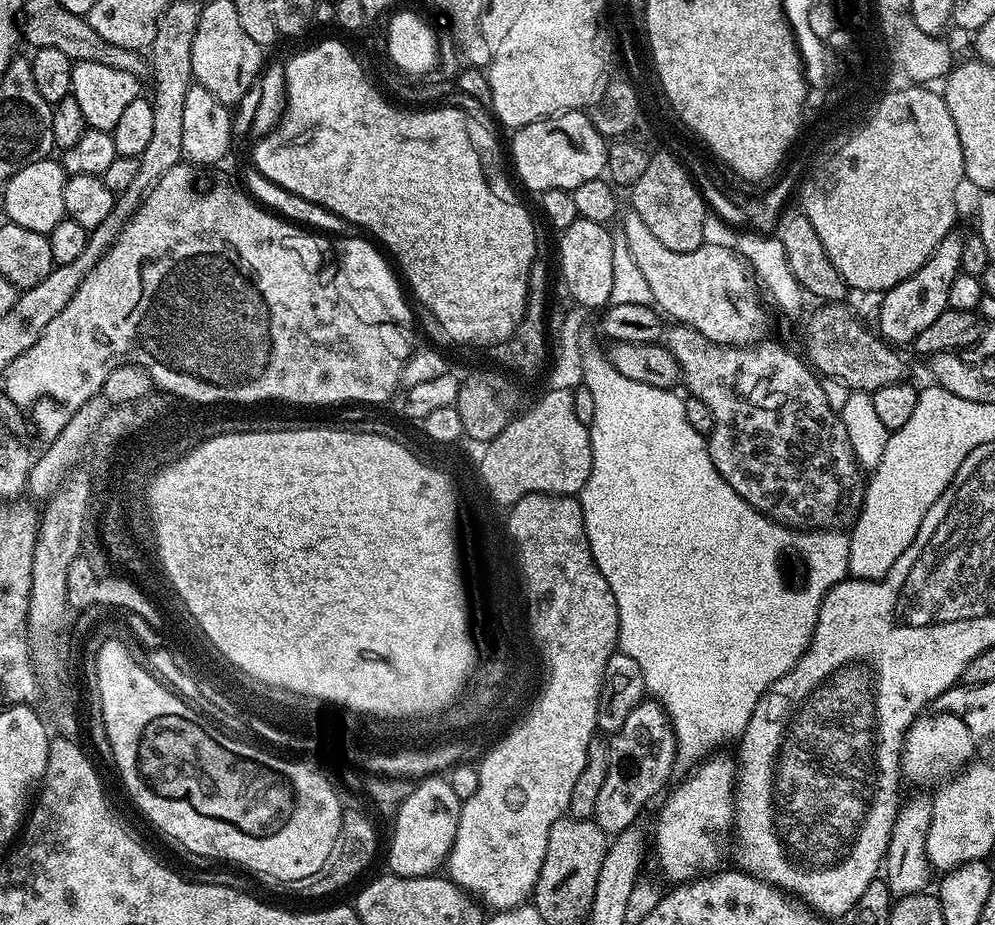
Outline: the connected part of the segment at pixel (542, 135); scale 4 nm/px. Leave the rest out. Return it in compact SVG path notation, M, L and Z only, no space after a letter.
M583 111L560 112L545 120L530 122L515 129L512 136L512 164L520 180L533 194L546 190L566 190L582 186L582 182L599 180L606 172L608 149L601 136Z

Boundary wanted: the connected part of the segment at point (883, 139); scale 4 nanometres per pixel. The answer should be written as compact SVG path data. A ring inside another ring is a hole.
M901 86L897 95L889 96L884 105L881 105L880 112L877 112L869 128L865 129L861 136L857 136L852 144L844 148L839 159L836 159L823 173L824 181L817 186L816 193L805 204L802 204L802 211L806 214L806 218L810 218L810 226L814 226L814 234L822 238L822 246L830 262L834 262L838 274L844 279L849 289L856 291L857 288L860 292L883 294L888 289L906 282L906 278L910 278L910 274L917 272L930 258L930 254L934 254L938 242L942 242L942 238L946 238L953 231L952 223L956 220L956 191L959 190L960 183L963 185L966 180L964 155L962 142L958 138L958 130L954 126L954 118L950 118L950 110L946 106L944 97L939 91L931 92L932 90L928 86Z

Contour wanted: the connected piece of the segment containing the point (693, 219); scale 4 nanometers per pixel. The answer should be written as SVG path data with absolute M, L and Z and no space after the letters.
M659 154L658 158L654 159L651 168L642 174L642 178L638 178L638 182L632 184L630 195L631 211L636 212L642 222L646 222L650 234L654 234L654 238L658 238L662 246L670 250L689 252L698 250L705 244L704 223L708 220L710 208L708 204L700 205L699 196L692 191L680 168L677 168L668 156Z

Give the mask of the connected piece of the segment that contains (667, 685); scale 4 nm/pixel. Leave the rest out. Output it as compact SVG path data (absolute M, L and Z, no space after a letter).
M585 359L584 362L584 386L593 392L594 396L594 420L590 427L592 434L592 469L590 470L590 478L586 482L586 486L580 493L578 499L580 501L580 509L582 510L582 518L584 519L584 529L586 530L586 538L590 542L590 550L594 554L594 562L598 566L598 570L602 574L602 578L606 578L606 582L610 582L610 590L614 594L614 602L618 606L618 622L620 623L620 638L618 641L619 651L626 653L630 658L634 658L634 662L638 662L638 666L642 666L642 678L647 695L656 703L664 705L664 712L668 716L668 723L672 725L672 733L676 736L676 757L675 763L681 768L692 770L697 767L705 758L711 757L713 753L723 744L739 741L740 736L746 730L746 722L750 722L750 714L754 714L754 706L758 702L758 698L767 690L774 682L778 682L778 678L782 678L797 662L802 658L802 654L808 648L809 642L814 634L814 626L818 622L818 614L820 607L824 601L824 595L836 584L841 584L848 576L848 555L850 554L850 546L848 545L848 536L841 534L836 530L804 530L799 533L800 536L796 540L796 544L800 548L812 548L812 556L808 556L804 560L804 585L800 589L791 588L784 581L784 572L780 569L780 555L784 552L784 547L791 542L793 533L785 528L783 524L778 524L774 520L762 515L758 510L754 510L754 506L750 506L742 499L739 494L731 488L730 485L722 478L722 474L718 474L718 470L714 466L714 462L708 453L708 442L705 437L698 434L698 430L694 430L694 426L690 426L690 422L686 422L686 406L681 397L676 397L675 391L667 388L655 388L654 386L646 386L642 382L630 382L630 378L622 378L622 374L618 374L618 370L612 365L611 359L604 360Z

